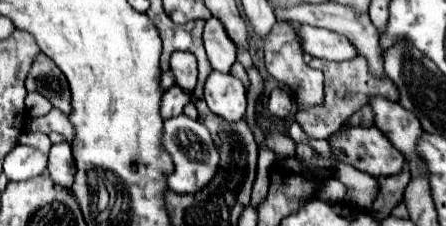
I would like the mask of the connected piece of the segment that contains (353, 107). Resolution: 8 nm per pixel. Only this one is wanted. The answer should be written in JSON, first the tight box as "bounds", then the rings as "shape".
{"bounds":[295,55,399,139],"shape":[[[357,55],[351,61],[321,61],[321,59],[311,59],[309,63],[313,69],[321,69],[325,75],[325,101],[319,107],[307,107],[307,109],[299,109],[295,119],[301,125],[301,129],[315,139],[327,139],[327,135],[333,135],[335,131],[339,131],[347,119],[359,111],[359,107],[363,107],[367,103],[369,97],[373,95],[381,95],[389,101],[399,101],[399,89],[395,87],[395,83],[391,83],[387,77],[379,79],[375,75],[371,75],[369,67],[367,67],[367,59],[363,59],[361,55]]]}

